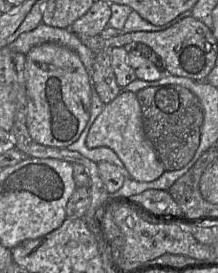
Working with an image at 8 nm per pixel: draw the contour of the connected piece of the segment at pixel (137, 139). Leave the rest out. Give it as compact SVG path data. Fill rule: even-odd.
M121 91L113 101L105 104L89 130L86 146L90 149L97 147L112 149L122 161L129 176L138 182L154 181L165 172L155 149L146 138L141 108L136 94L132 91Z

